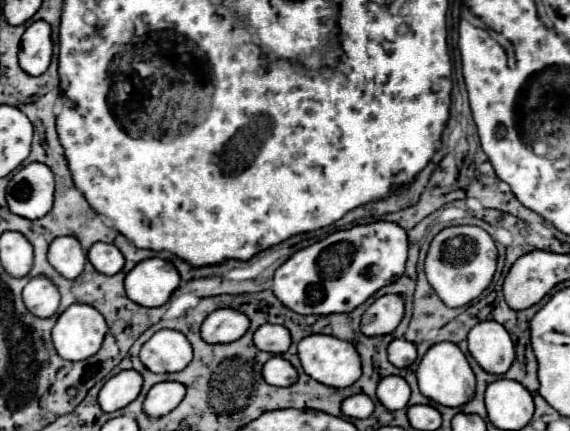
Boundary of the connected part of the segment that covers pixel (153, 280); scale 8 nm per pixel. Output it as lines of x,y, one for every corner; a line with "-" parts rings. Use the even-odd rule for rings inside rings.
159,257
137,263
125,277
125,291
129,299
143,307
165,305
179,285
179,271
171,265
171,261

